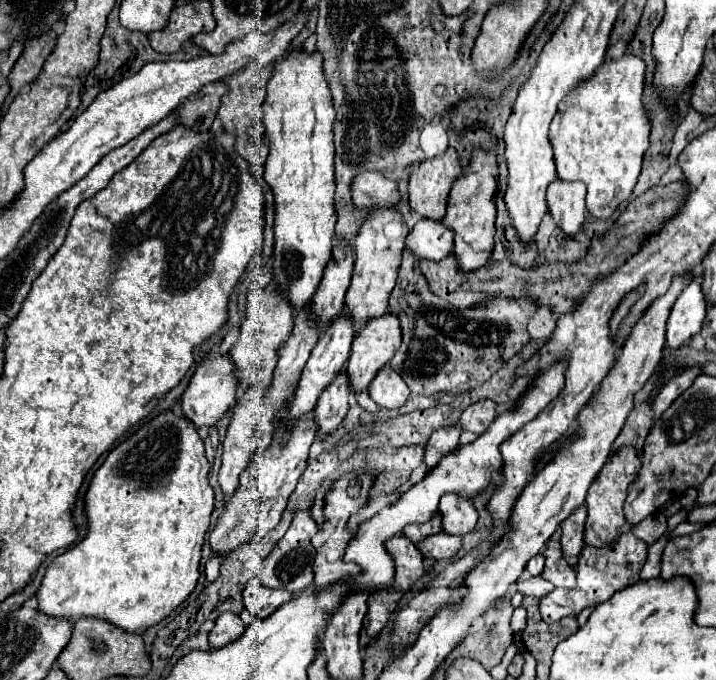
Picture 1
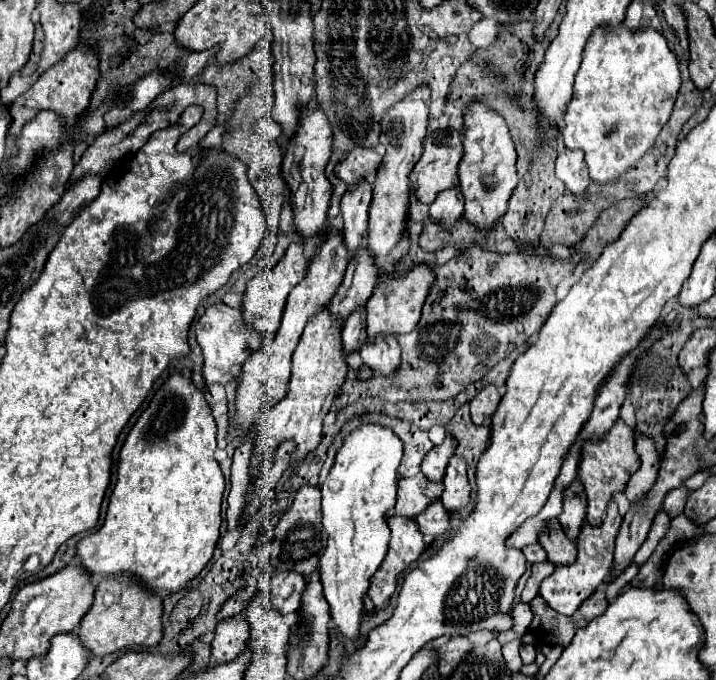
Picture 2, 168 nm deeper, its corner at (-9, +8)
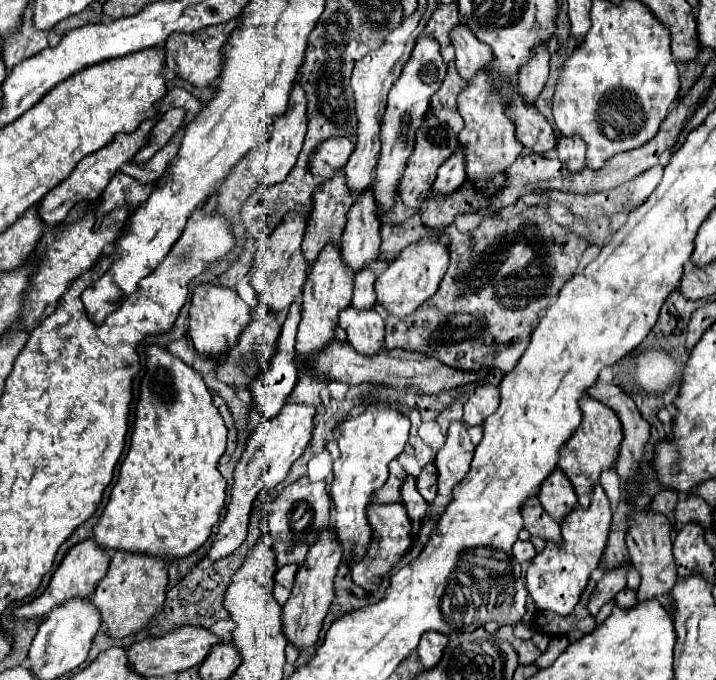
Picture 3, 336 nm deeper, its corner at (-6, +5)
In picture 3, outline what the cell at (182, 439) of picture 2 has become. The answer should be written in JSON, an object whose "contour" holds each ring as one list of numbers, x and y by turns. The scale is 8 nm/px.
{"contour":[[156,345,148,347,146,349,146,355,148,355,148,359,146,359,146,375,144,375,144,379,140,383,140,401,136,405,136,419,134,419,134,431,132,431,132,439,130,439,130,451,128,451,126,459,120,465,118,483,114,485,114,489,110,493,110,501,108,501,108,505,106,505,100,521,94,527,94,541,96,541,96,545,100,549,110,551,110,553,114,553,114,551,126,551,126,553,134,553,134,555,158,557,158,559,164,559,164,561,172,563,174,559,184,559,184,557,192,555,196,549,200,549,210,539,212,527,220,519,220,511,222,511,224,499,226,499,226,493,224,493,226,483,224,483,224,477,218,471,218,461,220,461,220,457,226,451,226,427,224,427,224,421,222,421,220,411,212,403,212,395,210,395,206,383,202,381,202,375,198,375,182,359,170,355,166,349,160,349]]}

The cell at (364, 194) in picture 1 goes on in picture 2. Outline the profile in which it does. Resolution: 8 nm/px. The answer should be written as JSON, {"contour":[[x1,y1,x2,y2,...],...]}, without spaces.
{"contour":[[355,146,355,150,349,150,347,156,337,162,335,174,349,186,355,186,363,178,373,182,379,164,381,164,381,156,375,150]]}

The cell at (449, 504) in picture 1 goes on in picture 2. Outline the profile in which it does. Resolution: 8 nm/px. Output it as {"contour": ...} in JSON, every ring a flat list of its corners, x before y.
{"contour":[[453,454,453,458,447,464,447,474,443,478,443,506,447,510,459,510,461,506,465,506,469,502,469,480,467,480,467,462,463,460,463,456]]}

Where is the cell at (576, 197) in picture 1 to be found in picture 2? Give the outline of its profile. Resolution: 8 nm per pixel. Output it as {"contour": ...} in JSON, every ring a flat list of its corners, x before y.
{"contour":[[563,148,557,156,555,170,557,170,557,178,561,178,567,190,573,194,583,194,591,182,585,160,583,160,583,150]]}

